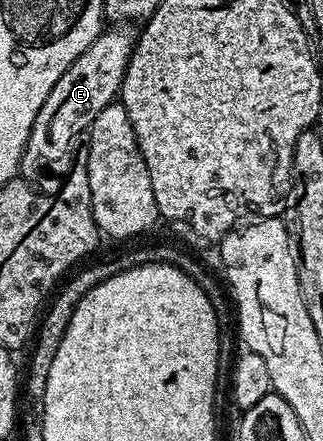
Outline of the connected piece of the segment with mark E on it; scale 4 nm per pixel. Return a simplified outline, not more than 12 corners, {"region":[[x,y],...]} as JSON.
{"region":[[114,23],[67,66],[21,155],[51,171],[118,99],[138,35]]}

